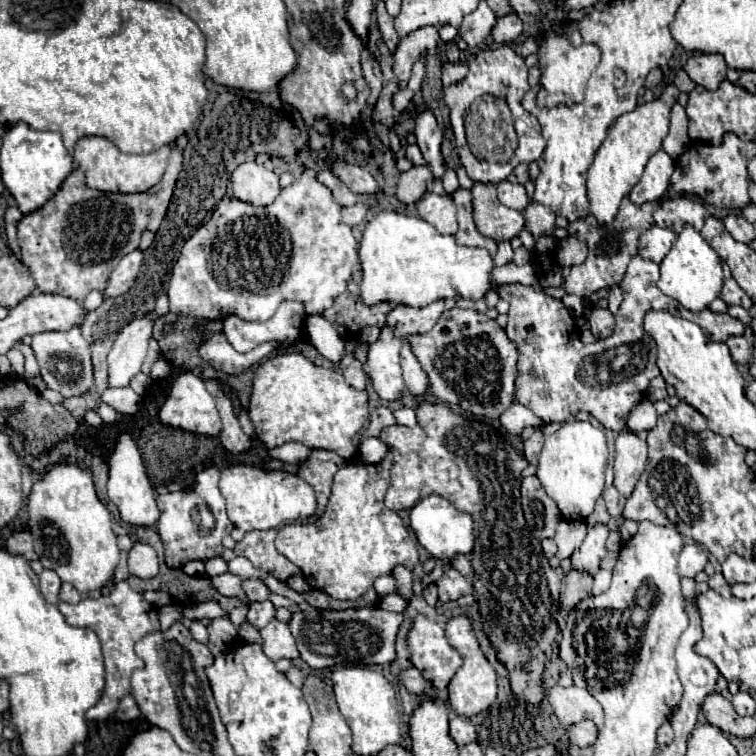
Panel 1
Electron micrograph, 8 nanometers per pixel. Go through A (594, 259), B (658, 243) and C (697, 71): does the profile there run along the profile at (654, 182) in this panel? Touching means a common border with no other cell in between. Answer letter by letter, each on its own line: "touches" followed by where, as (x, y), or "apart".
A: touches (643, 203)
B: apart
C: apart

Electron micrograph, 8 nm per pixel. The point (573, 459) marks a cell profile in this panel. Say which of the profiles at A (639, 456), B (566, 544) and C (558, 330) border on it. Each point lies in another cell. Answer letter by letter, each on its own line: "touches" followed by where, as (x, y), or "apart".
A: touches (615, 452)
B: touches (573, 520)
C: touches (608, 428)

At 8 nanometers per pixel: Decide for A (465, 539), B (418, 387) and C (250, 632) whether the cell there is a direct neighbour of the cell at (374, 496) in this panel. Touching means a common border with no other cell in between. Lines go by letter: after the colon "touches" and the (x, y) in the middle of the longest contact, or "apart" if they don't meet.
A: touches (414, 535)
B: apart
C: apart

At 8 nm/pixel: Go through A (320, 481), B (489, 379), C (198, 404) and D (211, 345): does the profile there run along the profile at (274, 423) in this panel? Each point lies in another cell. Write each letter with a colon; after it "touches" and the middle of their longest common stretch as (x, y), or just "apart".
A: touches (332, 451)
B: apart
C: apart
D: touches (264, 359)

